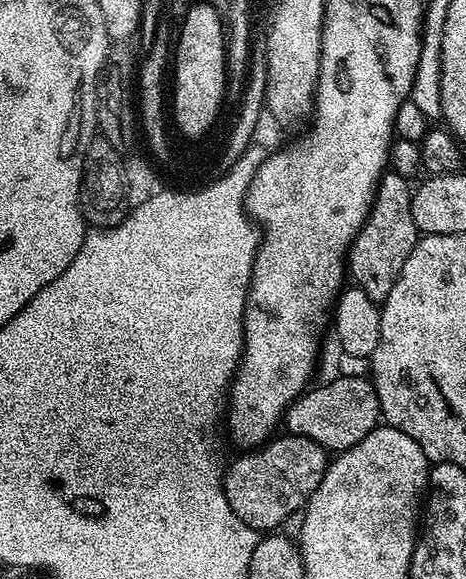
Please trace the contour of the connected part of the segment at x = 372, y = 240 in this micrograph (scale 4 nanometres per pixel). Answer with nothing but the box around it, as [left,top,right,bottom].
[347,172,419,304]

